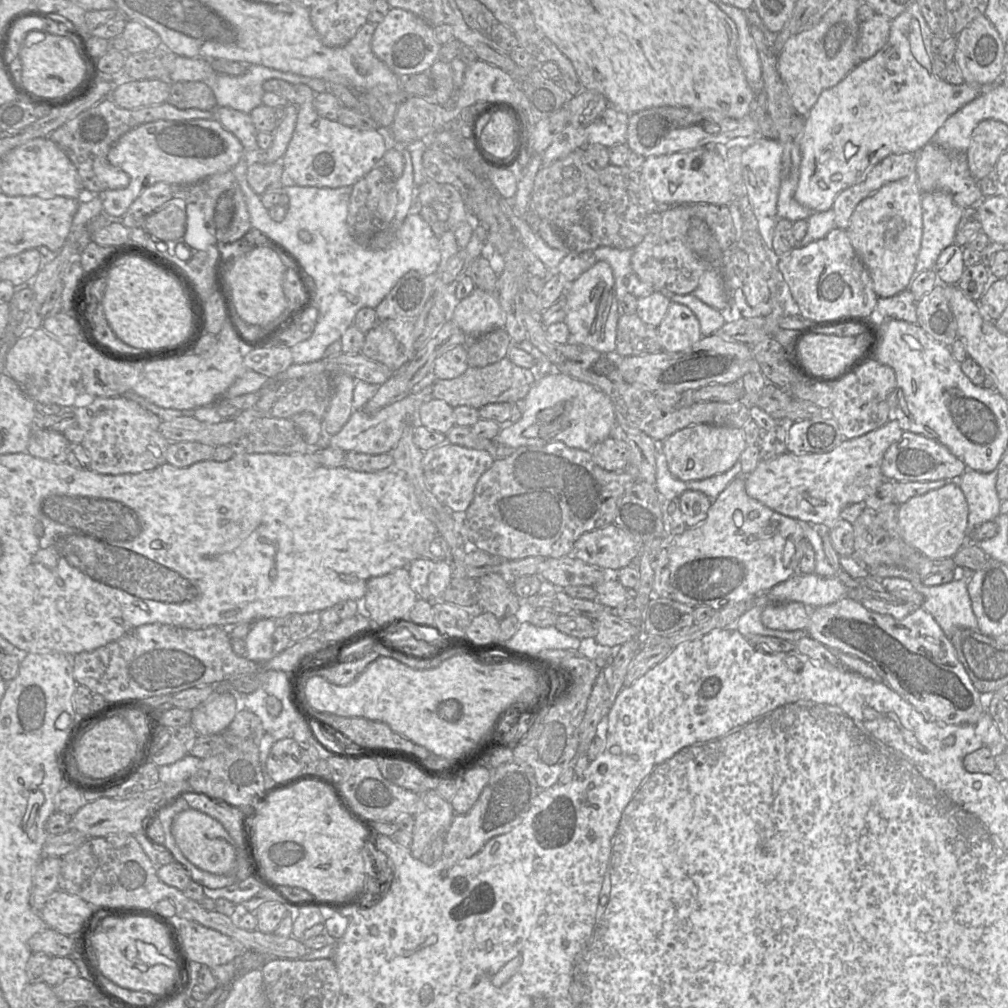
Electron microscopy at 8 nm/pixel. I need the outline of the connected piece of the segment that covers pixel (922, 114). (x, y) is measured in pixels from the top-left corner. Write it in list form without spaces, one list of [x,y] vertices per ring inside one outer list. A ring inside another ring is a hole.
[[[917,2],[891,20],[887,43],[872,57],[859,62],[838,84],[821,92],[805,116],[799,138],[801,164],[795,200],[811,211],[832,208],[836,196],[861,179],[875,164],[891,154],[917,154],[932,141],[937,130],[960,108],[995,85],[963,82],[950,84],[939,79],[932,70],[931,49],[933,33],[927,25]]]

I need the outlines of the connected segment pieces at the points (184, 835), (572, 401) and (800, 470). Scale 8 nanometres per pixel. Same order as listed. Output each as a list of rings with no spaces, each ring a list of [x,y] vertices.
[[[189,808],[175,816],[172,835],[183,855],[197,868],[216,875],[234,874],[236,844],[216,819]]]
[[[560,372],[538,376],[525,399],[519,421],[502,426],[494,440],[476,438],[471,427],[453,426],[445,435],[447,442],[466,448],[486,450],[495,459],[496,445],[513,449],[523,446],[542,447],[560,441],[570,448],[591,451],[593,446],[610,437],[616,422],[611,399],[600,389]]]
[[[896,420],[865,435],[844,439],[827,453],[785,453],[760,461],[756,469],[745,476],[747,494],[782,515],[817,526],[830,528],[847,506],[863,503],[885,478],[881,472],[884,453],[904,431]]]

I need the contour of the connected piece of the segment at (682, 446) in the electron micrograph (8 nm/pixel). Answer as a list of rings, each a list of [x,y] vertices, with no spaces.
[[[711,424],[688,426],[658,444],[658,449],[666,456],[669,471],[682,481],[702,480],[728,471],[747,446],[742,428]]]

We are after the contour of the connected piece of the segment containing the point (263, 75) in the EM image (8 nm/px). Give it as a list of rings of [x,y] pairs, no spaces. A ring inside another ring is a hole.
[[[248,65],[246,72],[240,76],[217,74],[213,79],[206,83],[212,88],[219,107],[228,107],[249,114],[254,108],[262,104],[262,97],[265,93],[263,83],[269,79],[281,79],[291,85],[305,84],[315,93],[321,93],[328,90],[328,83],[322,79],[310,78],[290,72],[282,72],[261,65]]]

